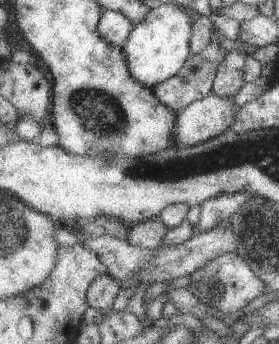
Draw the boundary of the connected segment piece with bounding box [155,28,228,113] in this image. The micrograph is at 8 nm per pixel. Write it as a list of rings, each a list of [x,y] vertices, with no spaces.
[[[213,28],[213,36],[211,36],[209,46],[207,46],[205,50],[191,55],[179,74],[155,87],[156,96],[163,104],[167,104],[171,110],[177,113],[187,105],[191,105],[193,102],[212,94],[214,81],[217,77],[219,68],[223,60],[228,56],[227,50],[223,51],[223,48],[220,46],[220,42],[223,41],[220,37],[219,30]]]

